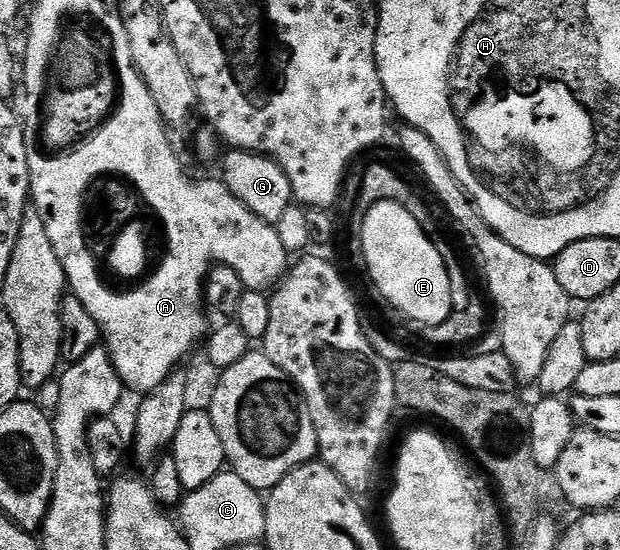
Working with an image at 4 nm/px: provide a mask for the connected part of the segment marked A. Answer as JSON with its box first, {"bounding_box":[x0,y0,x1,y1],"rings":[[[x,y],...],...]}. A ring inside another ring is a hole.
{"bounding_box":[26,46,290,392],"rings":[[[126,46],[126,68],[128,80],[124,80],[121,107],[115,113],[115,121],[105,134],[96,142],[72,148],[65,158],[54,158],[43,154],[36,147],[26,148],[26,160],[30,164],[30,180],[32,181],[31,205],[42,216],[42,224],[46,224],[46,233],[50,235],[50,244],[54,244],[54,252],[64,269],[64,280],[67,289],[75,298],[86,304],[86,312],[94,316],[102,335],[103,345],[107,346],[114,368],[129,391],[147,392],[161,386],[170,375],[177,373],[180,361],[205,341],[209,333],[209,315],[206,313],[204,301],[204,277],[212,269],[214,263],[221,266],[232,266],[243,271],[244,266],[284,266],[290,262],[286,248],[282,248],[282,240],[278,240],[275,225],[264,222],[242,204],[224,186],[223,181],[195,182],[187,174],[185,163],[174,152],[164,130],[164,121],[158,112],[158,104],[154,104],[154,96],[150,96],[150,88],[142,80],[138,68],[132,64],[132,46]],[[102,172],[110,172],[113,176],[127,176],[130,180],[138,180],[140,190],[144,191],[146,200],[154,207],[154,212],[162,216],[162,224],[168,235],[172,236],[172,255],[164,262],[164,270],[144,286],[144,290],[134,290],[133,294],[118,296],[108,294],[104,286],[100,286],[100,278],[96,278],[95,254],[84,254],[84,242],[80,242],[80,226],[77,209],[79,195],[90,179]]]}

